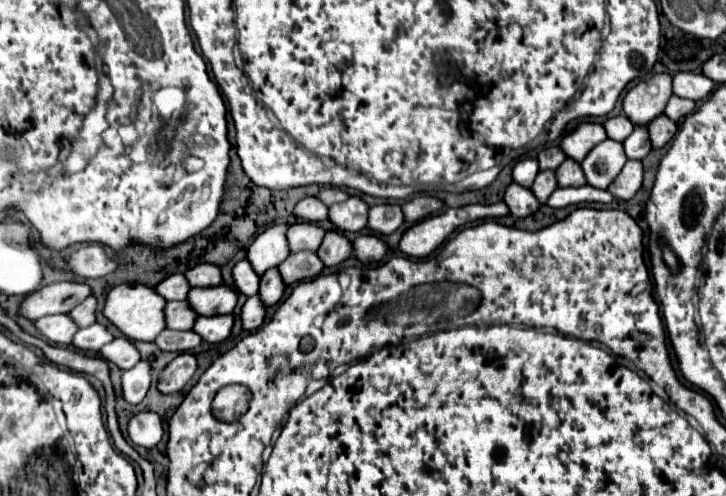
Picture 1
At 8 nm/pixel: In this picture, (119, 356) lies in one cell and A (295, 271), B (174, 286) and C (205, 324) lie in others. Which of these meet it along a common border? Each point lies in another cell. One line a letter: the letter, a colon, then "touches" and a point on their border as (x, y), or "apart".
A: apart
B: apart
C: apart

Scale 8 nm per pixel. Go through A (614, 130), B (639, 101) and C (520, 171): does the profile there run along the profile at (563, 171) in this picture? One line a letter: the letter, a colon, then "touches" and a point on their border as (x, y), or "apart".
A: apart
B: apart
C: apart

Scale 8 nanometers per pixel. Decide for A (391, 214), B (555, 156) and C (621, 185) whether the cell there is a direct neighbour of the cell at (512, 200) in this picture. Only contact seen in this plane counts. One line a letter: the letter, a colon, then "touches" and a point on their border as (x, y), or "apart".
A: apart
B: apart
C: apart

